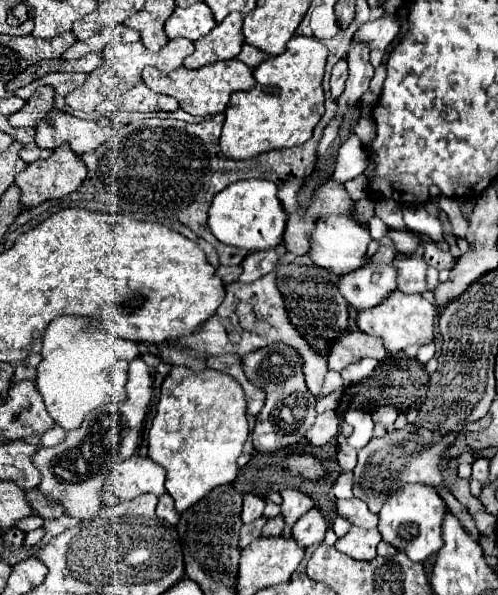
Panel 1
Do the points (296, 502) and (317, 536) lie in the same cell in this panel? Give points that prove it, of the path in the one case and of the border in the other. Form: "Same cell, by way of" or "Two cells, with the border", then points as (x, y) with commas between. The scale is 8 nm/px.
Two cells, with the border (292, 536), (291, 529), (294, 527), (297, 519), (301, 515), (307, 514), (307, 511), (316, 506)

